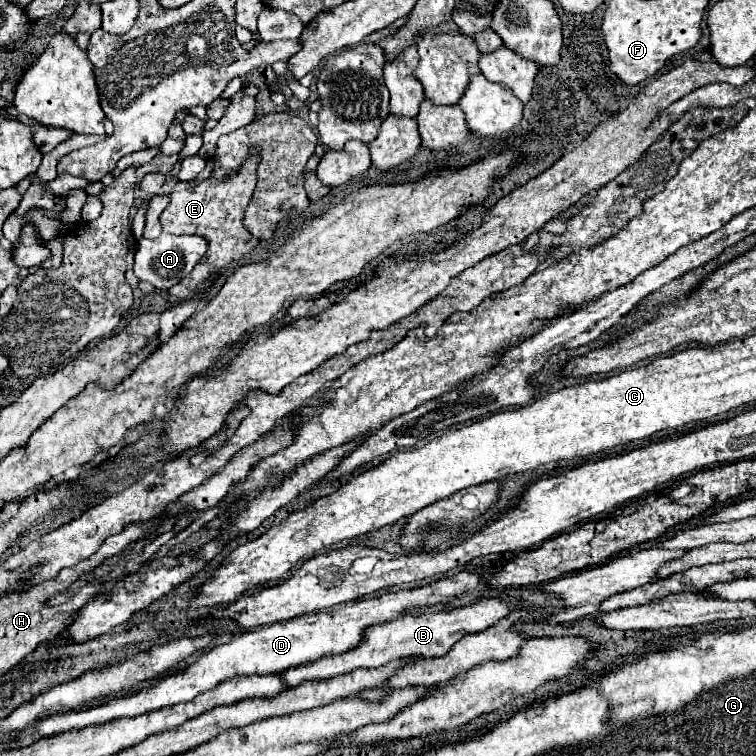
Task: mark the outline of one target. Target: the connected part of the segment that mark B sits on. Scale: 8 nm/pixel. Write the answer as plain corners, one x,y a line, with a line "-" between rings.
479,599
475,605
469,607
459,607
447,613
423,613
423,615
405,615
405,617
397,617
379,625
371,625
365,629
363,633
363,641
355,647
349,649
347,653
341,655
329,655
329,657
321,657
317,661
293,667
293,669
285,669
281,671
281,679
283,683
293,689
297,685
301,685
303,681
321,681
321,679
331,679
337,675
345,675
351,673
353,669
377,669
383,667
391,661
399,661
399,659
409,659
409,657
441,657
445,655
465,633
479,633
481,629
489,629
489,625
495,625
499,619
503,619
505,615
509,615
509,611
517,607
517,603
511,599

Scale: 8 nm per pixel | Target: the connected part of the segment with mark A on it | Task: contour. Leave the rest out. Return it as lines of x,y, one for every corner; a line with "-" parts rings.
161,233
157,239
139,241
133,271
135,271
137,279
149,281
157,289
171,289
173,285
177,285
183,277
187,277
191,273
191,269
201,261
205,251
207,251
207,241
203,237

